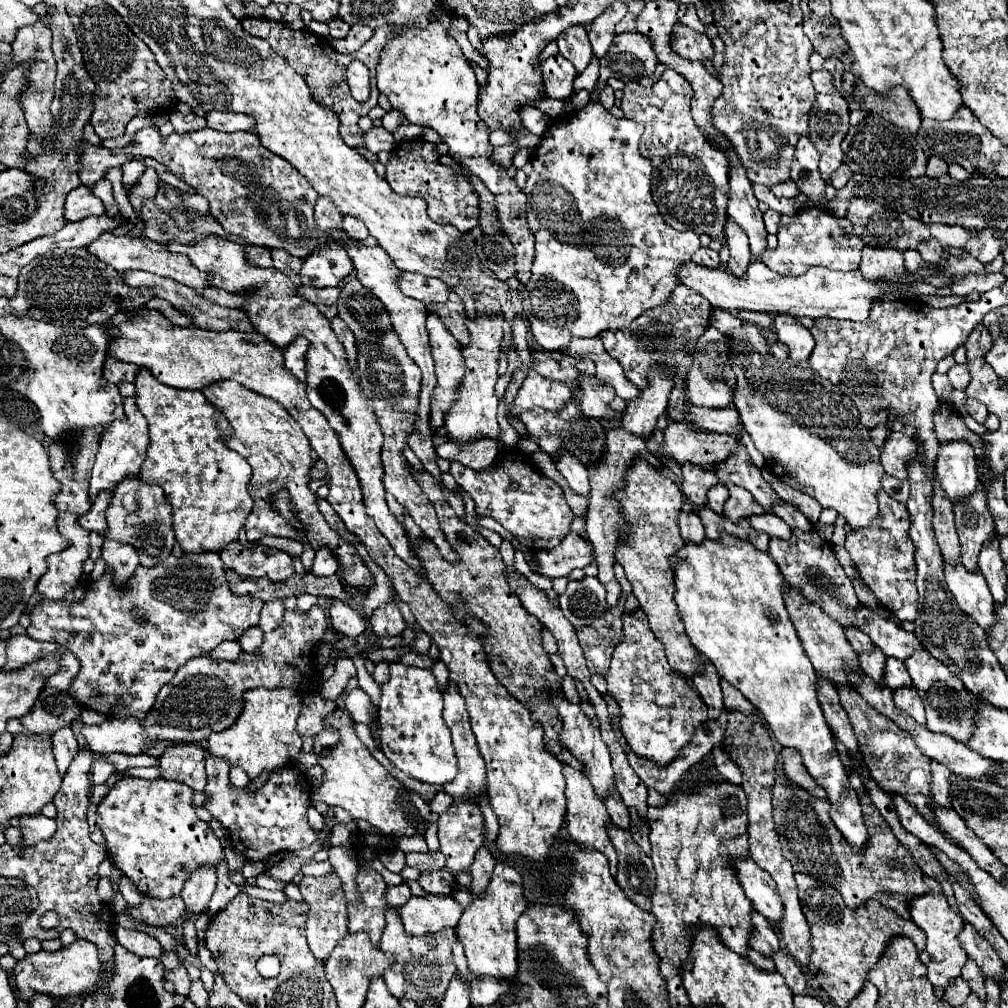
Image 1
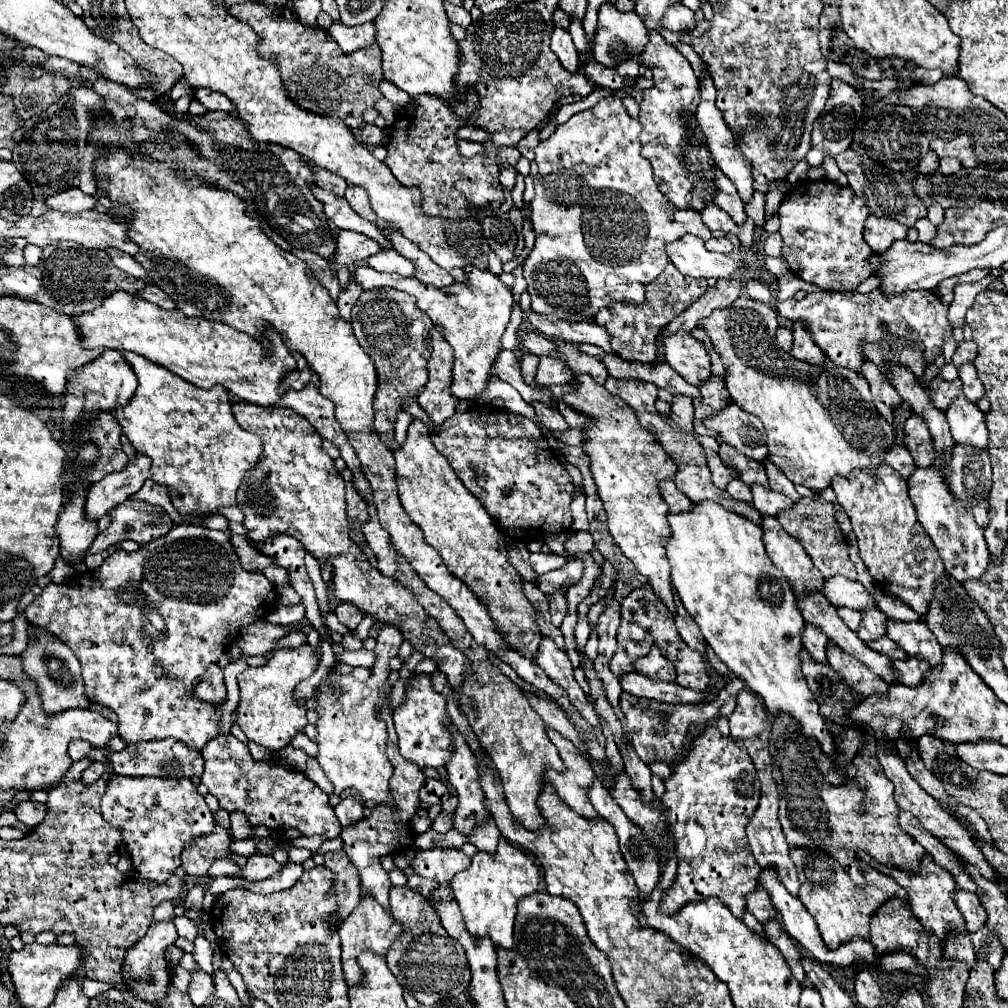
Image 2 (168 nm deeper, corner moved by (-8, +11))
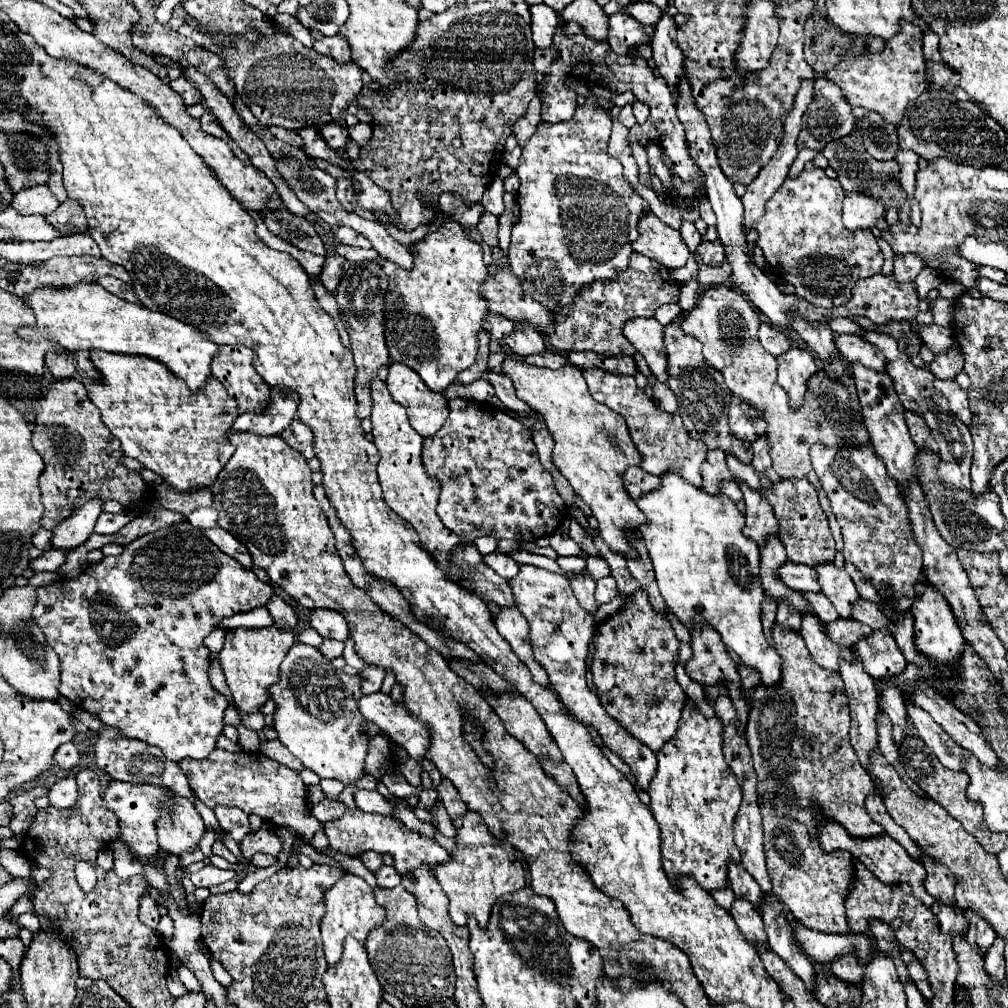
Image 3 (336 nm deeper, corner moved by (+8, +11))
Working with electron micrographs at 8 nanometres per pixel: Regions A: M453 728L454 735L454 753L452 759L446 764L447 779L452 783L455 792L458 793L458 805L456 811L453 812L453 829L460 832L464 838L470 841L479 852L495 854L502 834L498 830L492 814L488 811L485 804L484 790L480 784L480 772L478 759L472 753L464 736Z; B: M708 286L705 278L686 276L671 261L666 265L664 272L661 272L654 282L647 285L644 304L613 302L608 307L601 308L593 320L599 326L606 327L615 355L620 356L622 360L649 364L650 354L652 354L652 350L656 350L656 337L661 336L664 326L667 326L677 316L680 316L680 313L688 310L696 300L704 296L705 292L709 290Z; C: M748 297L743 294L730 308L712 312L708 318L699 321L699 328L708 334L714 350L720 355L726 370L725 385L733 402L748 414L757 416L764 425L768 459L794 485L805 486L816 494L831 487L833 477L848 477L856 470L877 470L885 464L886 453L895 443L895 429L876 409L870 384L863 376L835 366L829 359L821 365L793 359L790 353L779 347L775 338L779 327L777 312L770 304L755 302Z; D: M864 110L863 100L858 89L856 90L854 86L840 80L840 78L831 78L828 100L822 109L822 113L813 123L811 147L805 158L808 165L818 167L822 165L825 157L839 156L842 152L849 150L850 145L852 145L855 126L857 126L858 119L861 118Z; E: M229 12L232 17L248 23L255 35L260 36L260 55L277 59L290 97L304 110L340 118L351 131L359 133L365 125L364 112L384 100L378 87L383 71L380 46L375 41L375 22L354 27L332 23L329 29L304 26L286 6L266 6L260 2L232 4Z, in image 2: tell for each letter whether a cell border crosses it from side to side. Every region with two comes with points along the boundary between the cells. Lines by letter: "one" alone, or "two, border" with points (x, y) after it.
A: two, border (492, 819), (478, 824), (471, 831), (468, 839)
B: one
C: one
D: one
E: two, border (328, 29), (328, 34), (342, 50), (347, 52), (363, 48), (374, 40)

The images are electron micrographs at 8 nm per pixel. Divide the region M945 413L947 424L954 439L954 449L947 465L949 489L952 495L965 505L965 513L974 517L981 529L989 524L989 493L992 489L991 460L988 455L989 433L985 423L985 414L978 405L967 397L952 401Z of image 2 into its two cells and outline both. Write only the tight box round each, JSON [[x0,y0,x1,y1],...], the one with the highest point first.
[[945,397,989,450],[947,444,992,529]]

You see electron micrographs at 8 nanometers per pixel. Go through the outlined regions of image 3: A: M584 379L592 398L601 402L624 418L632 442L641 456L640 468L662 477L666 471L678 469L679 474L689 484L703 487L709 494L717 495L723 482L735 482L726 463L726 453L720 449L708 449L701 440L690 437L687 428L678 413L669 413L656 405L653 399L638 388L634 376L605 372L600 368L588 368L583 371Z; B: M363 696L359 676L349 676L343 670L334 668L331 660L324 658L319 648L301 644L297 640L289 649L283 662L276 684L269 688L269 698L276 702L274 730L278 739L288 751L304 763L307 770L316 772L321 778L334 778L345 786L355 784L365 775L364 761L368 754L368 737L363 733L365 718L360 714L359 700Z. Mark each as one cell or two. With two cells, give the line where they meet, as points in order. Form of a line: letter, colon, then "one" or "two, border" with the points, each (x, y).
A: two, border (709, 449), (700, 464), (701, 486)
B: one

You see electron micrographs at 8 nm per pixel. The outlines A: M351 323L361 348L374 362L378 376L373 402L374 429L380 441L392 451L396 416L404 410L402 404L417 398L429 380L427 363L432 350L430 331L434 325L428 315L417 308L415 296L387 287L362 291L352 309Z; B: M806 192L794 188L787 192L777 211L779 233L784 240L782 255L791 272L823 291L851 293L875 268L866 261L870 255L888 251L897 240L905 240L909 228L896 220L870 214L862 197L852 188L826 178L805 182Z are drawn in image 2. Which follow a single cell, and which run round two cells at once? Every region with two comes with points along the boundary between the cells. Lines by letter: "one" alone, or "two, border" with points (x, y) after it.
A: one
B: two, border (869, 213), (864, 220), (862, 235), (863, 240), (873, 252)

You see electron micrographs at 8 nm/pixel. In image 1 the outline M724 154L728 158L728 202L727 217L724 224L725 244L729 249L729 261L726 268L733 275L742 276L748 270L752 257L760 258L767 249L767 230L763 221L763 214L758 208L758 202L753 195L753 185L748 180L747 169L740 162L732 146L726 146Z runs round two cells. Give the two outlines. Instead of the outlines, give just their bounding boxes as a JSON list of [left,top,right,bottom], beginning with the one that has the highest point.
[[724,146,767,258],[724,216,753,276]]

